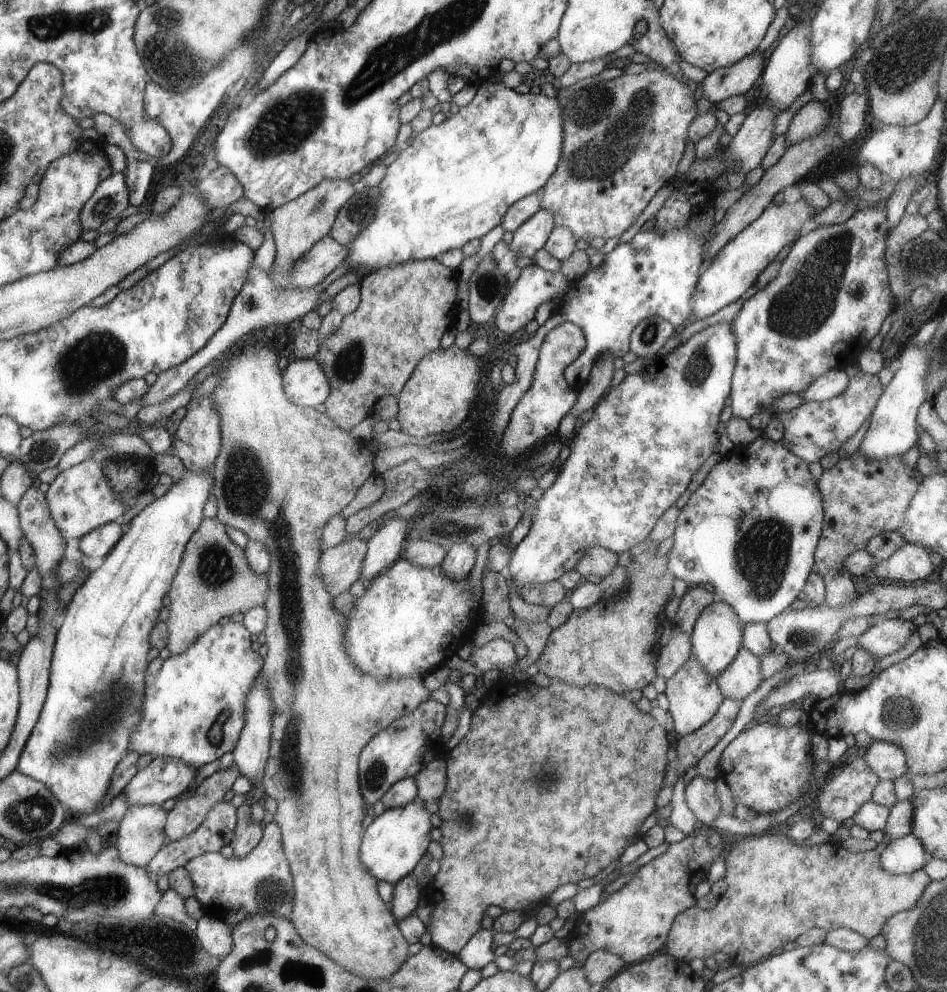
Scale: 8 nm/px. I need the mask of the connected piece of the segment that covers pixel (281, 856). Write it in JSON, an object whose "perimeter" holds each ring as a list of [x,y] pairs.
{"perimeter":[[[273,818],[267,819],[263,830],[263,840],[244,858],[234,856],[225,858],[220,852],[204,853],[192,857],[184,868],[196,886],[194,897],[200,902],[204,912],[221,918],[231,932],[247,917],[258,913],[273,914],[287,919],[291,916],[294,896],[293,874],[282,846],[280,825]]]}

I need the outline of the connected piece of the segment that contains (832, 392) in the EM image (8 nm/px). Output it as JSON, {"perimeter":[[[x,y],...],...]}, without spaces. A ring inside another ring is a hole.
{"perimeter":[[[832,369],[818,377],[801,395],[808,401],[827,401],[842,394],[849,386],[844,369]]]}

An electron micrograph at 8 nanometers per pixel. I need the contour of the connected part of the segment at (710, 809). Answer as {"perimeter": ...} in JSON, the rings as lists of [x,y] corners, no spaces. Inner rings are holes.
{"perimeter":[[[696,775],[685,788],[685,799],[690,810],[696,815],[697,820],[708,826],[711,826],[712,821],[718,815],[721,815],[721,802],[717,795],[715,781],[716,779],[707,779],[706,777]]]}

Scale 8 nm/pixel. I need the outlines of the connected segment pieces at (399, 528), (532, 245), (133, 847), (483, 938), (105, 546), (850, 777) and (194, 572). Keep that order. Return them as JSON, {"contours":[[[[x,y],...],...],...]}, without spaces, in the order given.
{"contours":[[[[396,515],[378,527],[367,542],[367,554],[360,580],[371,582],[402,557],[408,522],[410,519]]],[[[540,209],[531,216],[520,228],[513,233],[509,247],[514,256],[528,256],[544,247],[552,229],[555,227],[555,218],[550,209]]],[[[130,805],[119,822],[119,857],[132,866],[145,867],[166,842],[169,812],[162,805]]],[[[481,928],[460,950],[458,957],[470,970],[481,971],[488,963],[494,963],[492,929]]],[[[111,522],[107,525],[99,526],[92,530],[91,533],[85,534],[79,538],[79,549],[84,556],[94,558],[104,558],[114,545],[122,538],[124,530],[120,527],[120,523]]],[[[859,757],[848,764],[838,776],[823,782],[820,792],[812,798],[812,804],[819,808],[825,818],[833,818],[843,824],[844,820],[853,818],[858,809],[871,800],[873,790],[880,781],[879,776],[871,770],[871,766],[865,761],[865,758]]],[[[204,517],[199,529],[188,541],[169,596],[172,602],[165,621],[169,634],[166,652],[181,655],[211,626],[218,625],[222,618],[264,607],[269,596],[269,576],[267,572],[259,575],[251,569],[246,550],[230,540],[223,522],[216,517]]]]}

